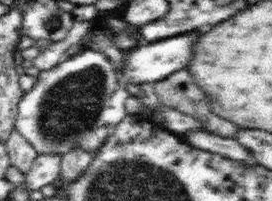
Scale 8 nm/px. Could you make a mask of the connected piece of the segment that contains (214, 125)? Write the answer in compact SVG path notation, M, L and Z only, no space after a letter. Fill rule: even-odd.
M174 71L166 79L154 81L153 87L160 104L192 116L202 122L206 131L224 138L235 138L234 133L238 133L238 125L220 119L210 111L208 97L198 89L190 71Z

